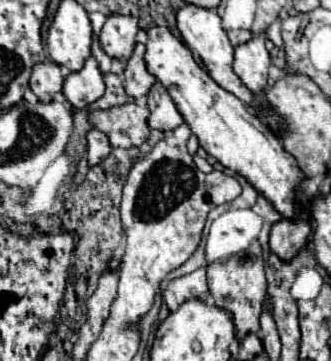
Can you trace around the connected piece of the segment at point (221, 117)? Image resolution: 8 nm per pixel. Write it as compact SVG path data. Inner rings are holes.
M149 28L145 46L145 62L149 74L153 74L165 86L179 114L189 124L191 132L197 136L199 146L209 156L219 160L225 168L245 176L259 190L259 194L263 194L285 218L293 218L297 212L295 192L299 190L303 172L299 170L295 158L285 152L279 138L273 136L269 126L259 122L255 112L247 110L247 106L237 96L223 90L193 60L193 52L177 36L173 36L169 28Z

